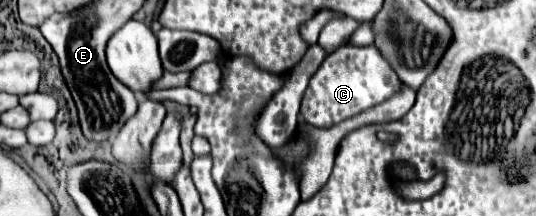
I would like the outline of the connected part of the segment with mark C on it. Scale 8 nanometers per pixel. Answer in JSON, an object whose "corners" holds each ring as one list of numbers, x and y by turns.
{"corners":[[341,46,337,52,329,54,319,70,311,76,301,102,301,118,317,128,331,128,345,118,351,118,369,106,375,106,391,98,401,86,401,80,391,70,387,60,375,46]]}

